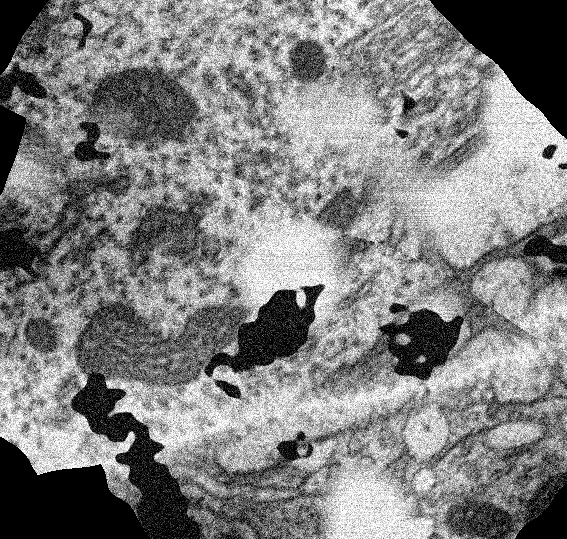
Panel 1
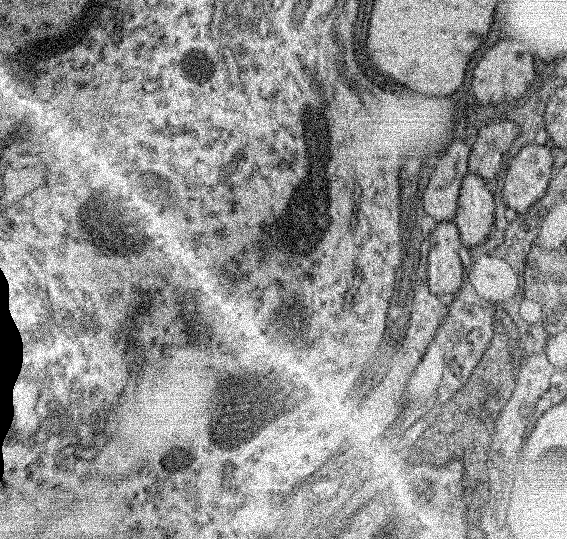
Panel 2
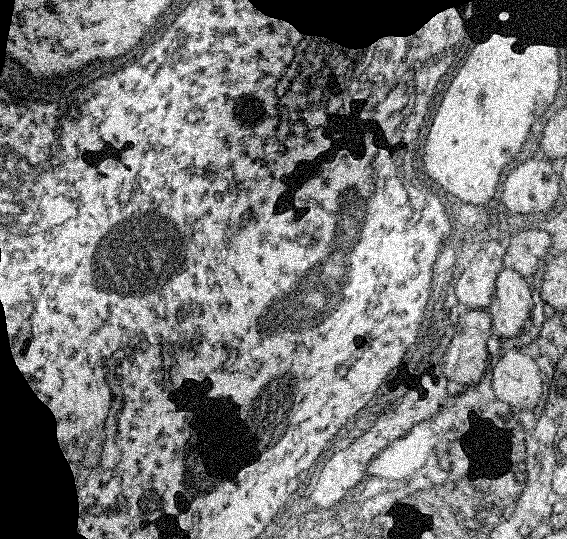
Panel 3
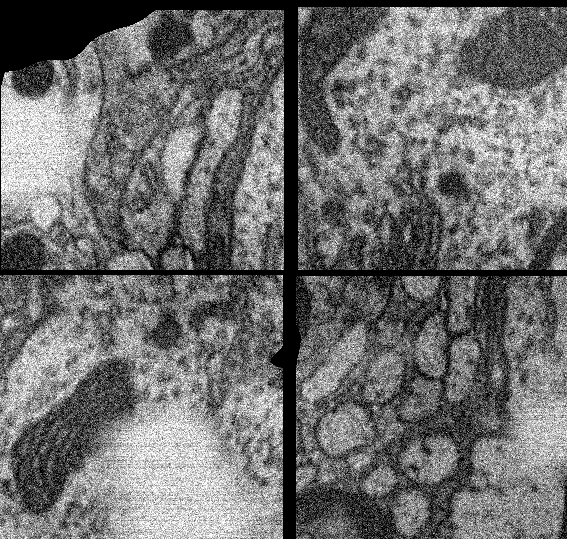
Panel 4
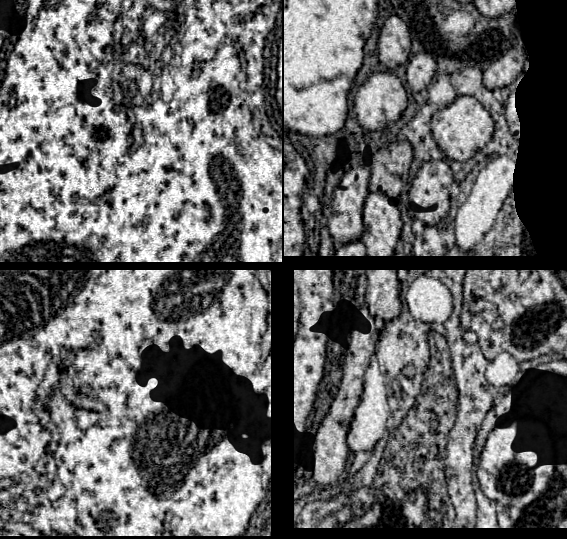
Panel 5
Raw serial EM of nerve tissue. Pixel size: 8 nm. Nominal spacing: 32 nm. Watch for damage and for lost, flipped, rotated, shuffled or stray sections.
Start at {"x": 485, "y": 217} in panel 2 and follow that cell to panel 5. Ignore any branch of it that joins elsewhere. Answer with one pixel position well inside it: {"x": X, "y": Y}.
{"x": 383, "y": 228}

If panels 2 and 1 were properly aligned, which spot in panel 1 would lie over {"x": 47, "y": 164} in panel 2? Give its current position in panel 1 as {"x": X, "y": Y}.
{"x": 120, "y": 20}

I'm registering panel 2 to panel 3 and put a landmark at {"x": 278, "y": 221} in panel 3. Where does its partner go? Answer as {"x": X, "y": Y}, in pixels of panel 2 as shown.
{"x": 263, "y": 155}

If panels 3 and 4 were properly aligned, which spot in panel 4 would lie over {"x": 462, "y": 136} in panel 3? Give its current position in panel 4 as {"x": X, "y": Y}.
{"x": 528, "y": 496}

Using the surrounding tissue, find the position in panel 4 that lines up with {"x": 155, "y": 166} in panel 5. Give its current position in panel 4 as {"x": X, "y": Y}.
{"x": 396, "y": 148}

